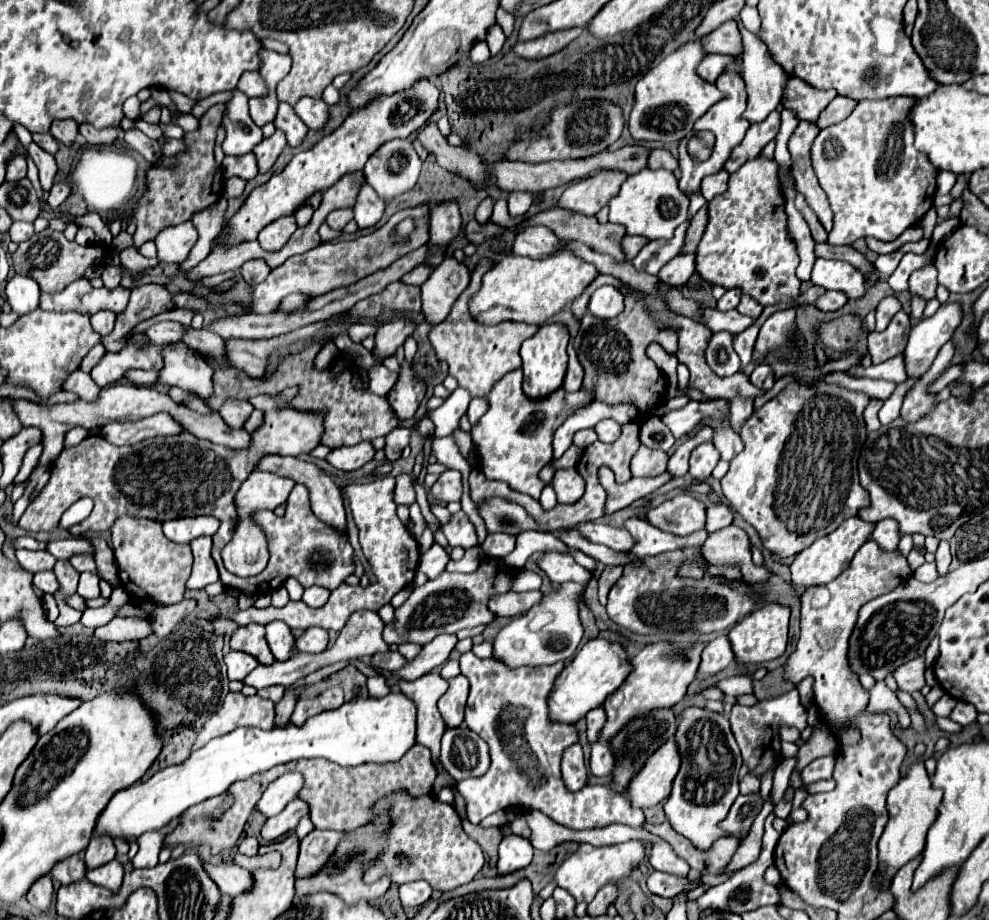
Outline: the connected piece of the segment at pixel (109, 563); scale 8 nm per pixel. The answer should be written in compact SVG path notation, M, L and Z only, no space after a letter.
M94 538L92 542L94 542L94 546L98 546L98 554L94 554L96 564L98 564L98 574L104 580L108 580L112 586L118 586L120 584L120 580L118 580L118 568L116 568L114 554L112 554L108 542L104 538Z

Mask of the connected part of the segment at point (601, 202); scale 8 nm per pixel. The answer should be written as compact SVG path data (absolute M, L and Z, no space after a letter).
M596 170L594 176L572 182L560 196L558 206L594 216L620 190L624 180L626 172L622 170Z

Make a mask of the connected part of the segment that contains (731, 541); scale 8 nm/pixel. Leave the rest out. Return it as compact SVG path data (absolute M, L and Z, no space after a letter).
M734 524L712 532L706 542L704 542L704 556L708 558L708 562L718 564L718 566L736 566L742 572L742 578L746 578L748 582L766 582L770 580L774 574L770 568L762 566L754 566L752 556L750 556L750 546L744 544L746 532Z

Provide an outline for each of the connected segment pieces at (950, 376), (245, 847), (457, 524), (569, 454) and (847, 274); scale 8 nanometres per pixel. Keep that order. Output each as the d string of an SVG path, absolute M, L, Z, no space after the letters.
M962 363L950 366L946 372L930 387L930 392L937 394L963 374Z
M244 836L242 840L240 840L240 844L238 844L238 852L240 854L246 854L246 856L254 856L254 854L258 854L258 838L254 838L254 836Z
M464 512L454 514L452 520L448 524L444 524L444 534L446 534L450 546L470 548L470 546L478 544L476 528L474 528L474 524L468 520L468 516Z
M572 444L572 446L564 452L564 456L552 460L550 466L552 466L554 470L558 470L558 468L574 468L576 462L578 462L578 458L580 458L580 454L582 454L582 450L578 450L578 446Z
M816 258L810 274L812 284L824 286L826 290L842 290L850 300L860 298L866 292L866 284L860 270L842 262L842 260L824 260Z

